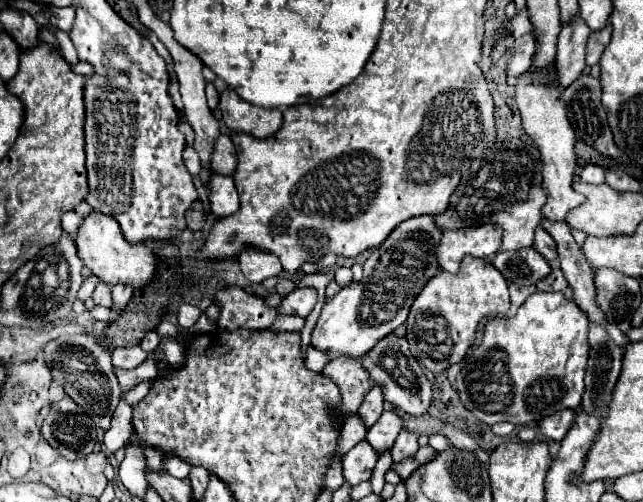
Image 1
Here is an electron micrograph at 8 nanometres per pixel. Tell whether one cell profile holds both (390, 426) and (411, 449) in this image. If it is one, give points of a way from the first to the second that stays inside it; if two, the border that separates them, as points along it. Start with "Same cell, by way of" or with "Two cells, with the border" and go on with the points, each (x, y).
Two cells, with the border (391, 449), (393, 447), (393, 444), (395, 443), (395, 440), (397, 439), (397, 436), (402, 432), (402, 429), (404, 427)

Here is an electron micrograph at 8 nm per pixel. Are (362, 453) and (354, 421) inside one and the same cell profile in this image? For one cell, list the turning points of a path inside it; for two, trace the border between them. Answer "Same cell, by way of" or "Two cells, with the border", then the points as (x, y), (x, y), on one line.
Two cells, with the border (342, 457), (349, 450), (351, 450), (351, 448), (354, 448), (359, 442), (362, 442), (366, 439)

